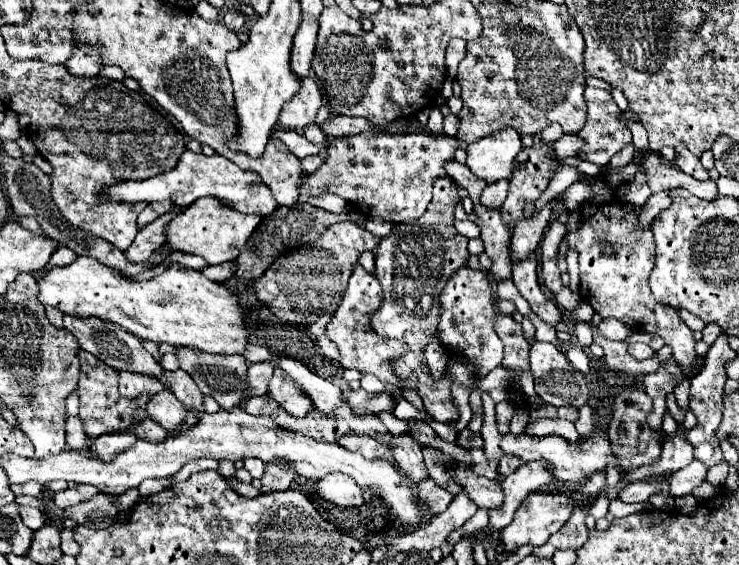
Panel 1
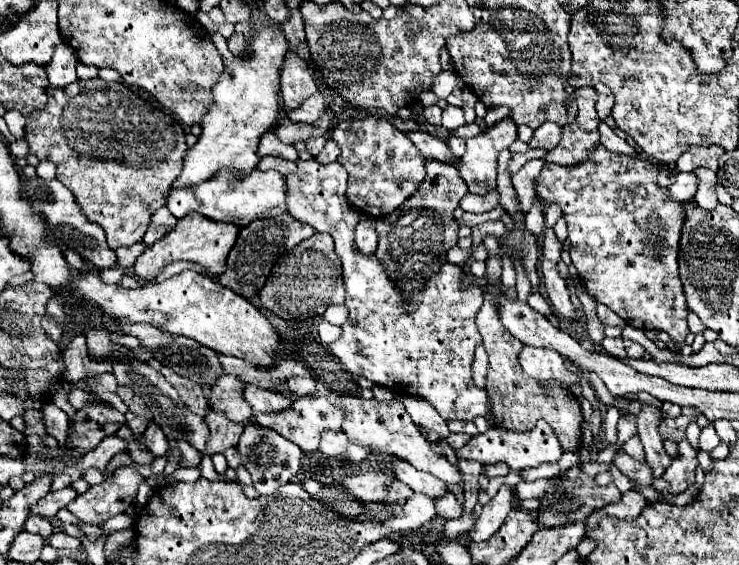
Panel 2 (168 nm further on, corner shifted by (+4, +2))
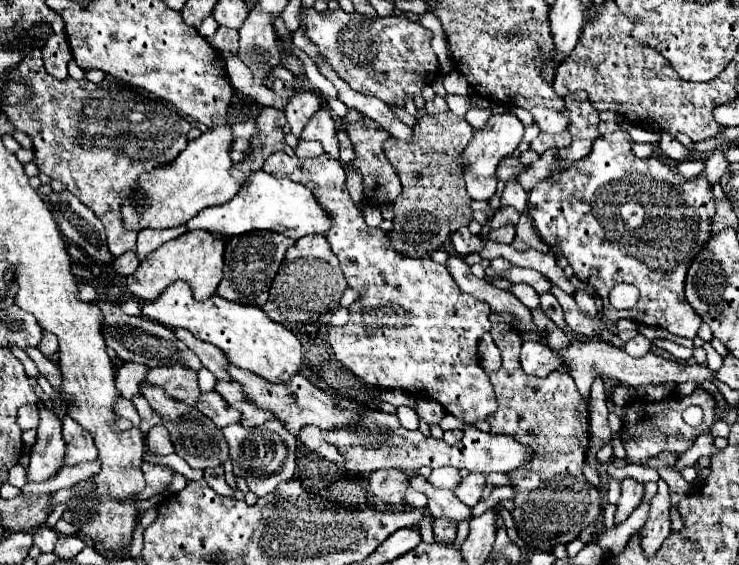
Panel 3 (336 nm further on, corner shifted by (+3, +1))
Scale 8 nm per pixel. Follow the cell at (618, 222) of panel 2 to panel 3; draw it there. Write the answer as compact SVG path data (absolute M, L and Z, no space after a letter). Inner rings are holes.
M616 130L614 134L604 134L600 136L596 142L594 142L594 150L590 152L590 158L582 158L582 162L576 162L574 166L570 166L570 170L564 170L564 172L558 172L558 174L550 174L550 178L538 182L534 186L534 190L528 194L528 212L530 212L530 218L534 220L534 226L538 230L538 234L542 236L542 240L548 244L548 246L554 246L558 248L558 252L568 260L568 264L572 266L574 270L574 276L578 276L578 280L590 284L602 298L602 314L606 320L612 320L612 322L618 322L620 318L632 318L640 324L646 324L646 326L660 326L660 328L666 328L668 332L676 334L676 336L686 336L686 338L694 338L700 324L702 324L702 318L694 312L694 308L686 302L684 298L684 278L686 278L686 272L690 268L690 262L694 260L694 256L702 250L702 246L710 240L710 224L712 224L712 218L714 218L714 196L712 196L712 184L700 174L696 178L682 178L676 170L676 166L668 166L664 164L662 160L658 158L636 158L634 152L632 152L632 140L630 136L624 132L624 130ZM620 282L626 282L626 284L634 284L638 290L640 290L640 300L634 308L630 310L616 310L610 300L608 300L608 294L610 290L620 284Z

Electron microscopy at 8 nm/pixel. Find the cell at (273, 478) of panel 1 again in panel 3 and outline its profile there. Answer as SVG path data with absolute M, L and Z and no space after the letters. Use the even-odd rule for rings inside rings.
M272 418L258 428L244 428L242 424L232 424L224 428L224 436L230 446L230 460L234 464L234 476L246 480L248 488L256 496L266 496L280 482L292 480L296 470L296 438L286 428L272 426L282 426L282 422Z

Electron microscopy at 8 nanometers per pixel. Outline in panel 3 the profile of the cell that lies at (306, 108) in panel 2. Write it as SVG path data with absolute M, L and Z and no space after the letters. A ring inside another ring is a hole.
M320 108L318 114L314 114L314 118L306 124L302 138L304 140L318 140L326 154L330 154L336 160L340 158L340 146L338 146L338 138L334 132L334 120L330 118L326 108Z

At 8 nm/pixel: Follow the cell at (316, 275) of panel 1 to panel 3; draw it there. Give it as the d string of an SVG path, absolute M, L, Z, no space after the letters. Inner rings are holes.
M306 236L300 238L294 246L286 250L282 266L272 282L270 298L262 306L266 316L286 328L292 324L312 322L312 318L320 318L324 310L336 310L340 304L340 296L346 288L344 274L338 266L338 258L332 254L330 244L322 236Z

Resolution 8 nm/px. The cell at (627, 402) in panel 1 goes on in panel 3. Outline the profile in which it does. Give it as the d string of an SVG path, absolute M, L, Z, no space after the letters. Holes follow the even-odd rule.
M622 480L622 496L616 504L616 514L614 514L614 522L616 526L622 524L630 514L632 510L642 502L642 496L644 496L644 486L636 480Z

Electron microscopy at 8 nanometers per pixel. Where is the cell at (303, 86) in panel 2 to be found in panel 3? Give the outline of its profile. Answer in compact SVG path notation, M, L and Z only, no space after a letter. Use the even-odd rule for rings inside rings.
M300 90L290 98L284 112L286 112L288 124L290 124L290 130L294 136L300 138L304 126L308 124L308 120L314 116L314 112L318 108L320 108L320 98L310 90Z

